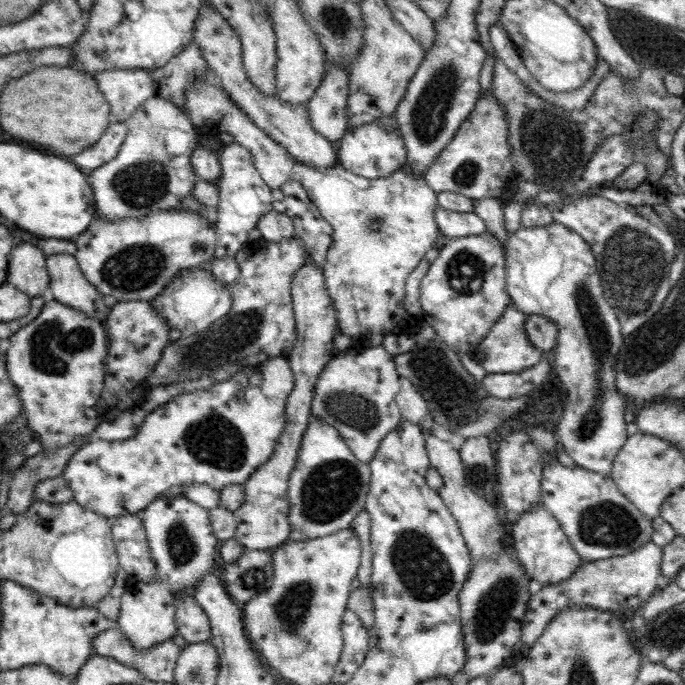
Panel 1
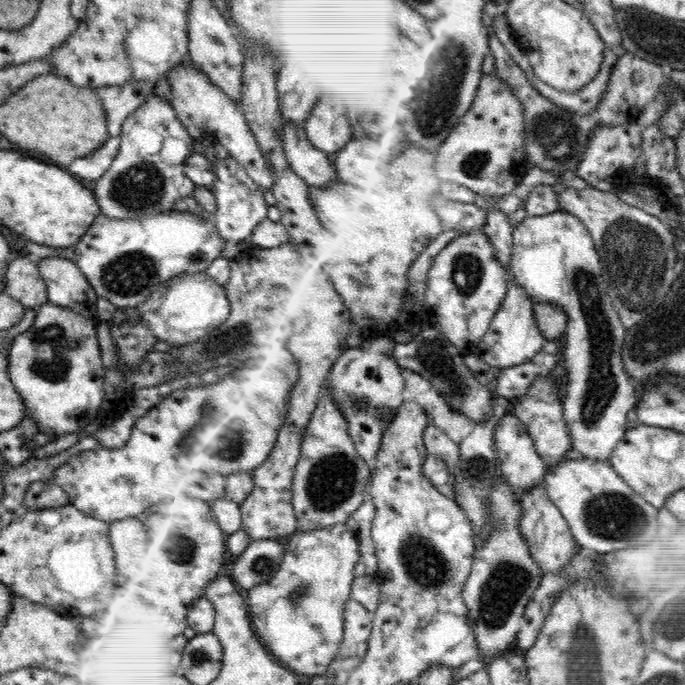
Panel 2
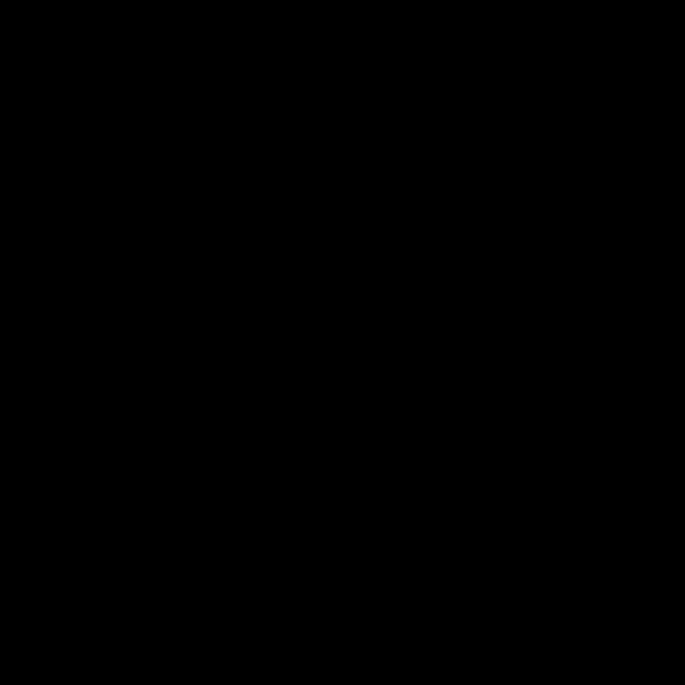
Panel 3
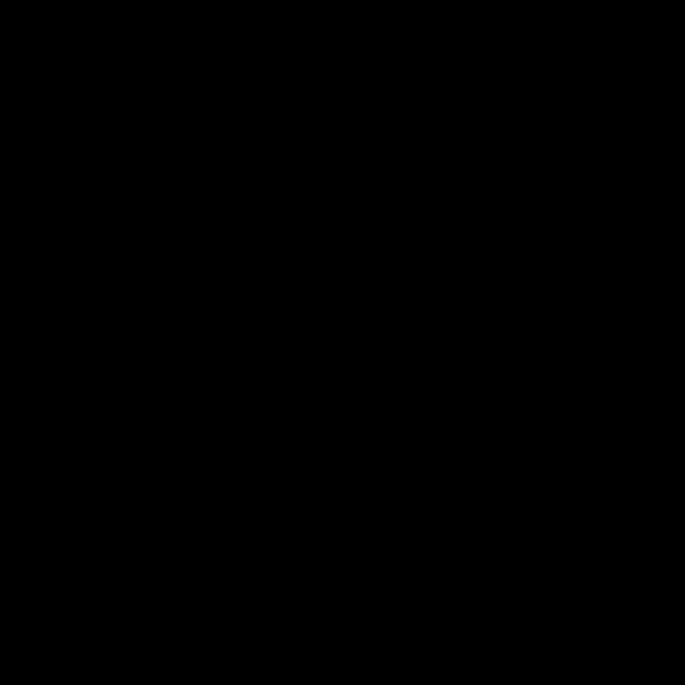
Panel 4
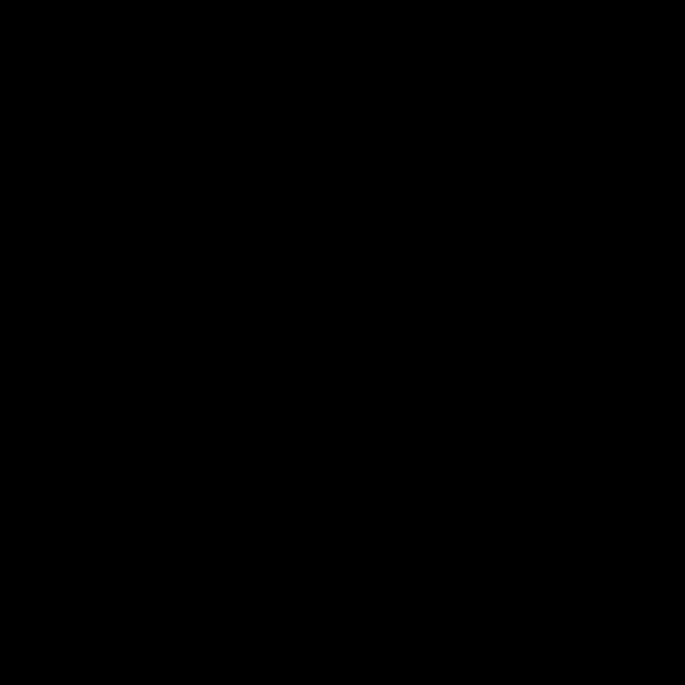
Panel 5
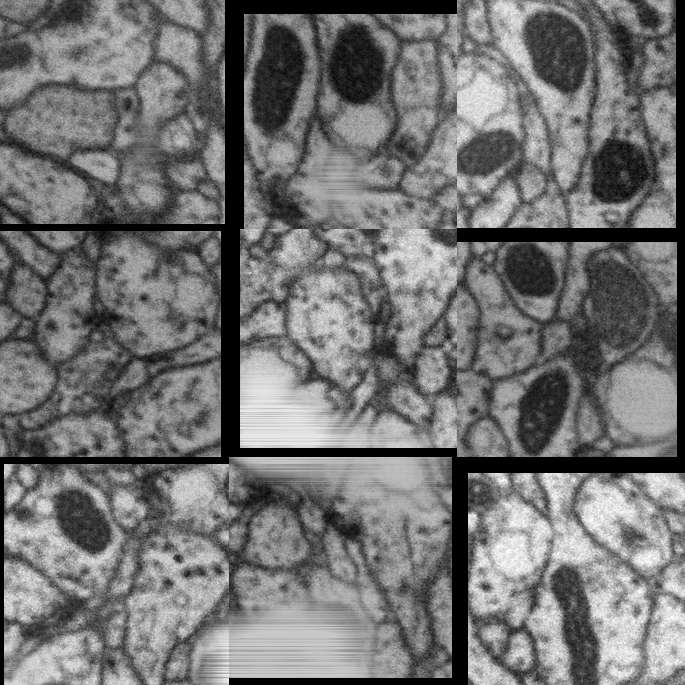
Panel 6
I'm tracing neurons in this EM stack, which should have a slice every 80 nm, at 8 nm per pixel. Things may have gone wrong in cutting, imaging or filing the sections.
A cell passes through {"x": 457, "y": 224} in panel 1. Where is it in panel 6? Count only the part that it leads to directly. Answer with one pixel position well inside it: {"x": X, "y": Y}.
{"x": 377, "y": 218}

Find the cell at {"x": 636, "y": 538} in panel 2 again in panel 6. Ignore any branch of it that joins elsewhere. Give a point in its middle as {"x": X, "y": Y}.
{"x": 610, "y": 505}

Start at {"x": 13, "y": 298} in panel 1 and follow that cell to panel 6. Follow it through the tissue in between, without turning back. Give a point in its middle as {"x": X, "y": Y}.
{"x": 0, "y": 322}

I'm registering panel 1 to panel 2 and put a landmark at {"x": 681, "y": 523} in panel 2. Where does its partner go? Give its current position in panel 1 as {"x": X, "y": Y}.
{"x": 677, "y": 530}

